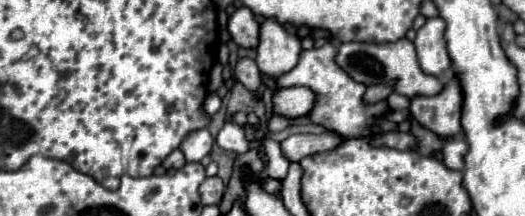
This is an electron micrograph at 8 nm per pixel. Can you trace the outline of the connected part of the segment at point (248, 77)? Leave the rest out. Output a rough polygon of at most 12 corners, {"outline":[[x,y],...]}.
{"outline":[[239,60],[235,74],[249,92],[263,86],[255,60]]}

